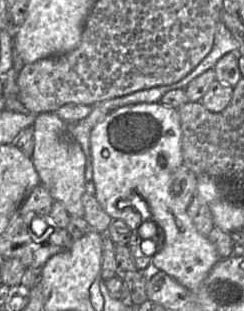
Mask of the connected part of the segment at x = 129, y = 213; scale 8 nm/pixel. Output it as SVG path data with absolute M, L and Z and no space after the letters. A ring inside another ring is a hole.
M160 102L158 103L137 103L132 105L126 105L122 106L112 112L110 112L101 122L99 122L92 130L91 136L90 136L90 148L91 148L91 154L92 154L92 160L93 160L93 181L95 184L96 192L95 197L99 204L102 206L103 210L113 218L123 220L129 227L131 231L136 230L139 228L141 223L147 219L143 220L143 215L141 212L137 211L130 203L133 202L132 198L133 196L140 196L148 205L149 212L152 215L152 219L155 221L155 223L158 225L160 229L160 233L162 234L162 247L161 249L153 256L152 258L152 266L159 269L160 271L165 272L172 278L174 278L177 282L179 282L181 285L186 287L189 290L196 290L199 288L201 283L204 281L204 279L208 276L211 269L214 267L214 265L220 260L220 257L217 253L217 250L215 246L210 242L210 240L201 235L195 228L194 224L192 223L192 220L190 219L187 208L182 205L178 204L173 197L171 193L171 184L172 184L172 176L175 173L175 171L183 164L183 153L182 153L182 130L181 130L181 121L180 121L180 115L178 113L177 108L173 107L167 107ZM163 155L166 159L165 166L160 165L159 158ZM120 200L125 200L125 202L129 202L130 205L125 207L124 209L119 209L117 204Z

